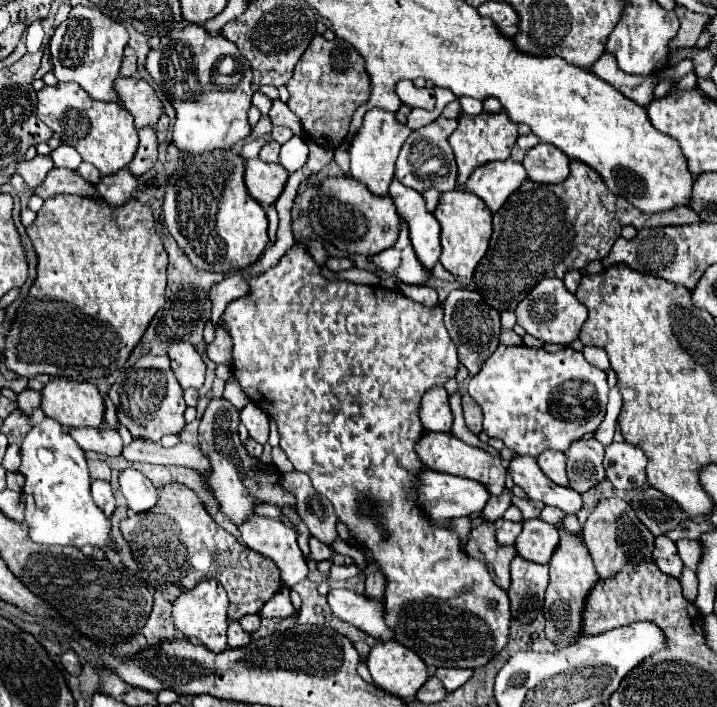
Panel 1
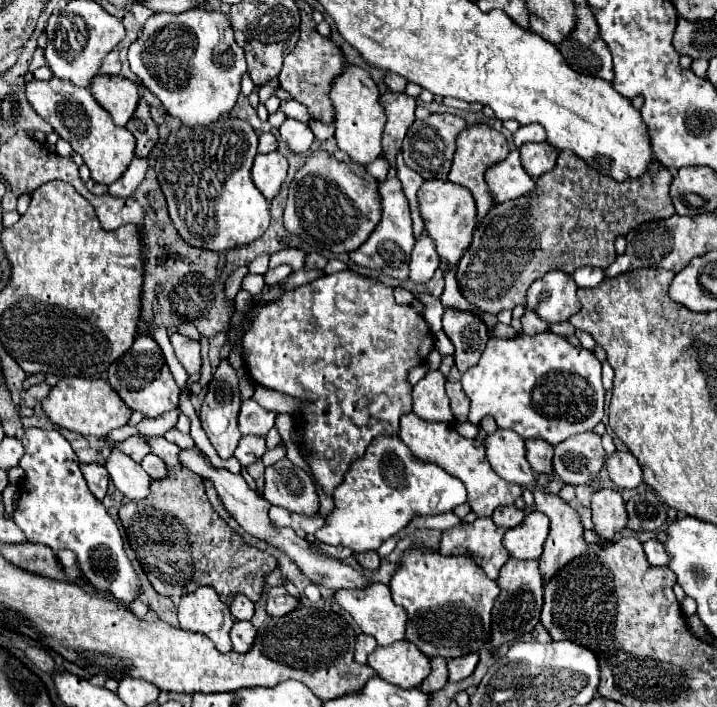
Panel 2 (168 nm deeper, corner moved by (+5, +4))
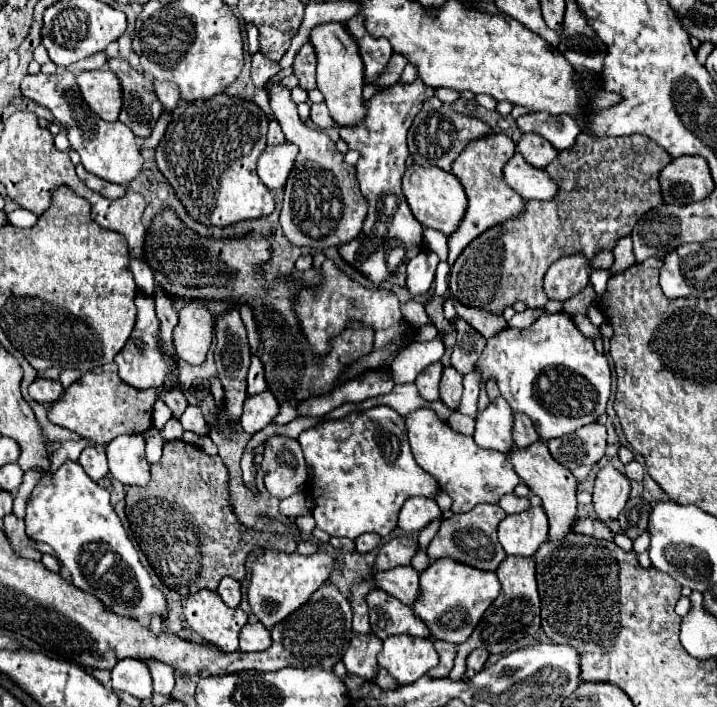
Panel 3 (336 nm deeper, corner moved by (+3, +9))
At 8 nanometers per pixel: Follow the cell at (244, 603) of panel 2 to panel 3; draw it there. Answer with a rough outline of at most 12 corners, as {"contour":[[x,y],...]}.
{"contour":[[231,577],[221,579],[217,593],[229,607],[239,607],[241,585]]}

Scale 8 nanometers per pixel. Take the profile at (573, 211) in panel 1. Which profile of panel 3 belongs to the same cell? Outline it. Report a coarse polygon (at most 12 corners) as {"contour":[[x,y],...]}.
{"contour":[[577,135],[553,201],[469,243],[449,293],[501,315],[545,307],[565,255],[611,251],[663,203],[669,153]]}

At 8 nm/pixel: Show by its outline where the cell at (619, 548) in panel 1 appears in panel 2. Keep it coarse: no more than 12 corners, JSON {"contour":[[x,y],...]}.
{"contour":[[617,490],[593,494],[595,534],[605,548],[627,526]]}

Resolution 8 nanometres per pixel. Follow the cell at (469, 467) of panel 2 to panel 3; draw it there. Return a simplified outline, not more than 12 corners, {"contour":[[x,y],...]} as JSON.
{"contour":[[431,409],[405,417],[411,451],[453,513],[499,503],[521,481]]}

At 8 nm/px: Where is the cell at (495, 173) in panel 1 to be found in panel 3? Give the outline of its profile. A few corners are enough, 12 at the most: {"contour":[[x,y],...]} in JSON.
{"contour":[[521,153],[503,169],[523,199],[551,201],[557,183]]}

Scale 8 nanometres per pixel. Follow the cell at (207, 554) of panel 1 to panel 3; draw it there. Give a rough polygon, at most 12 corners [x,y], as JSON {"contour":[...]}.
{"contour":[[167,441],[125,495],[157,577],[183,597],[241,581],[255,531],[229,471]]}

